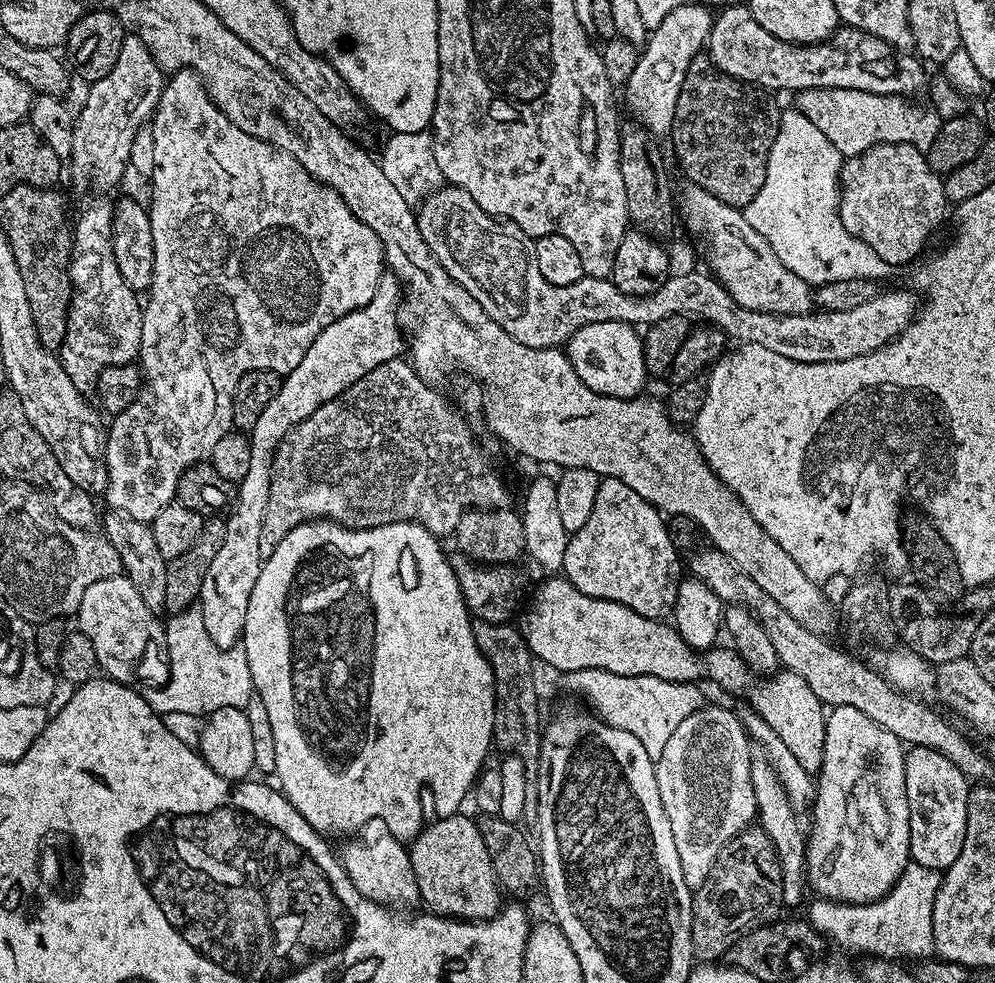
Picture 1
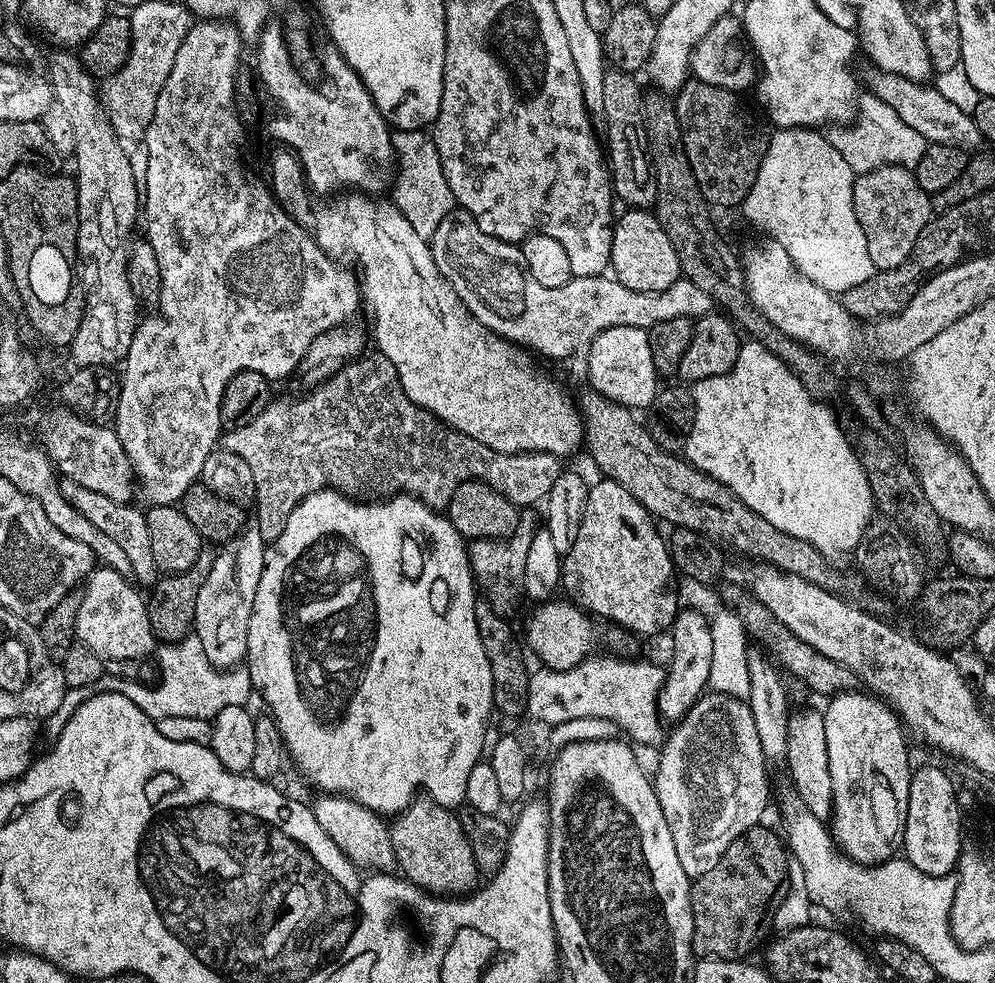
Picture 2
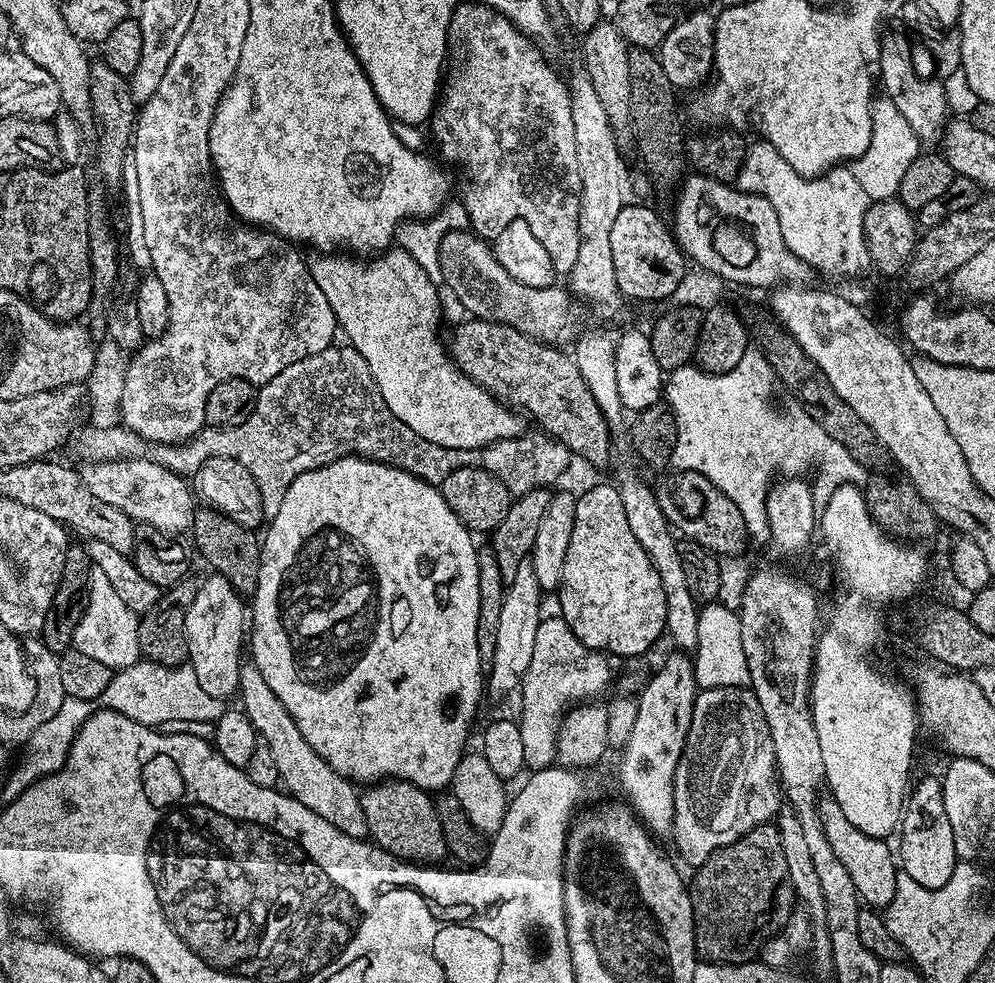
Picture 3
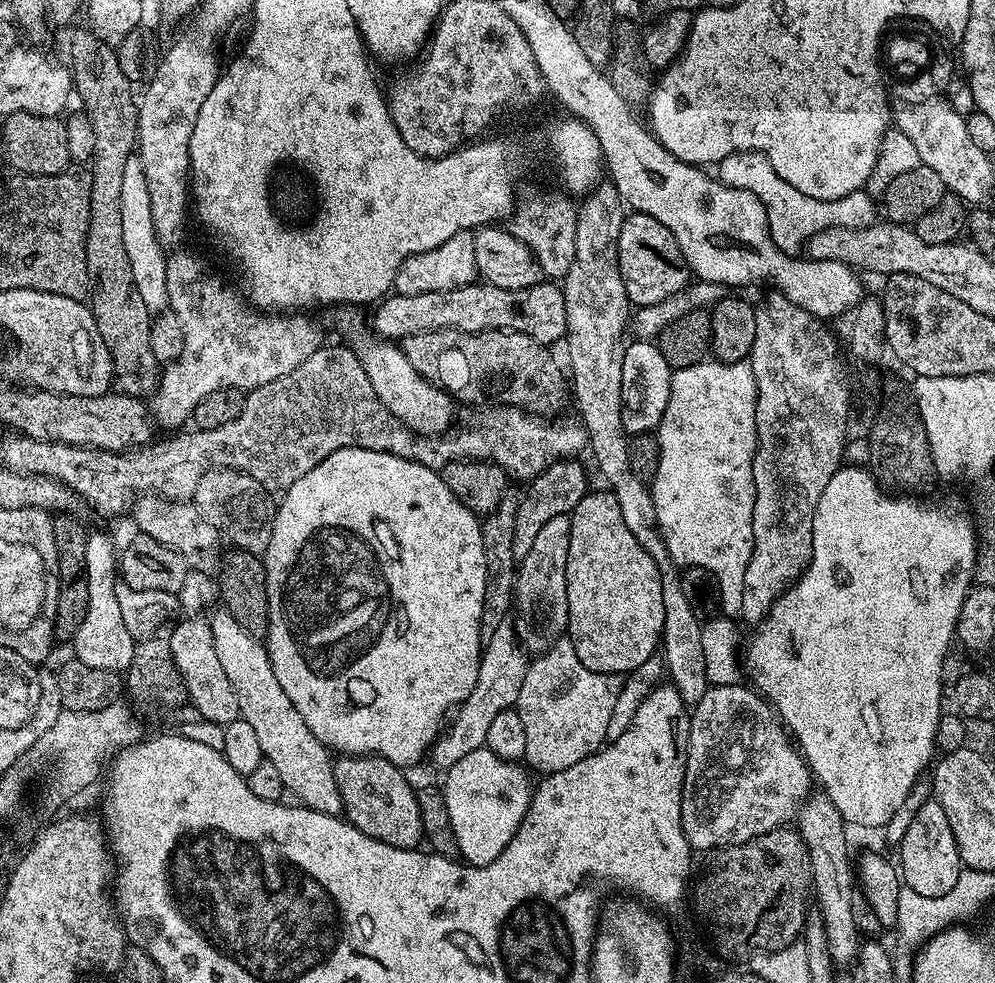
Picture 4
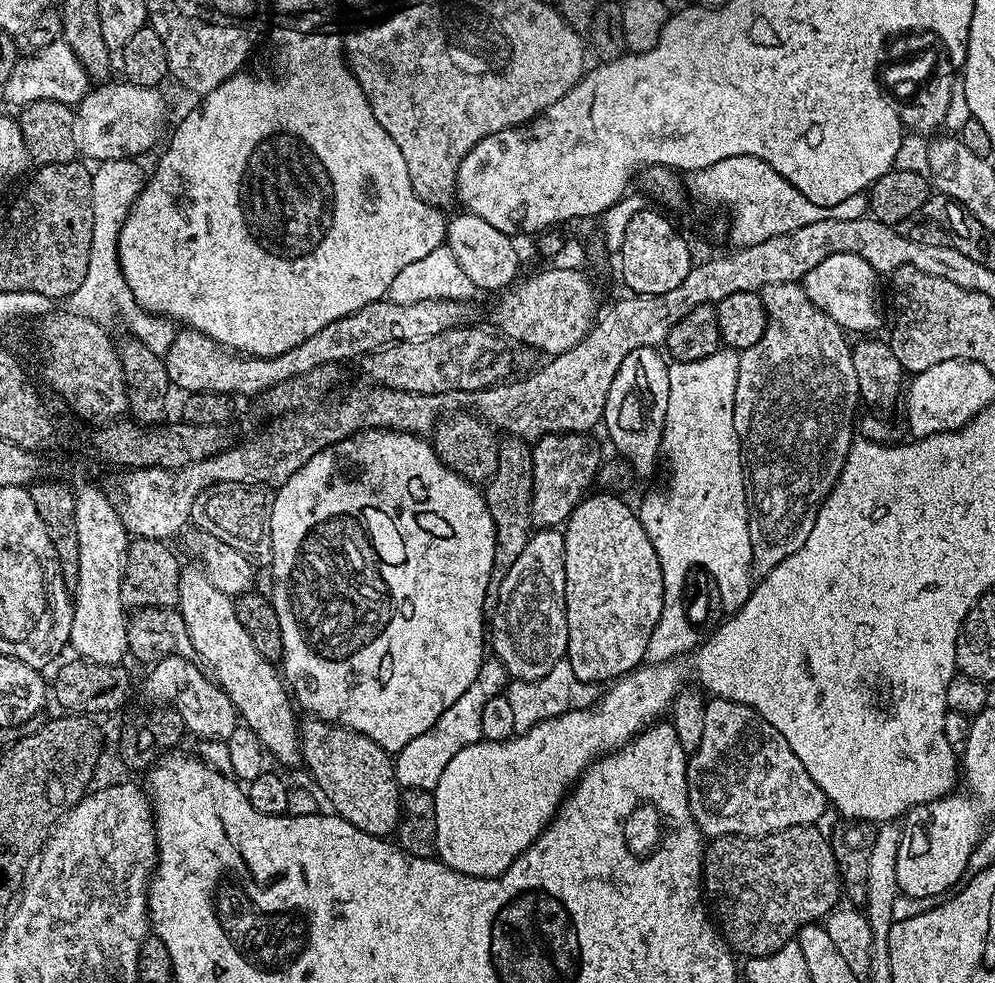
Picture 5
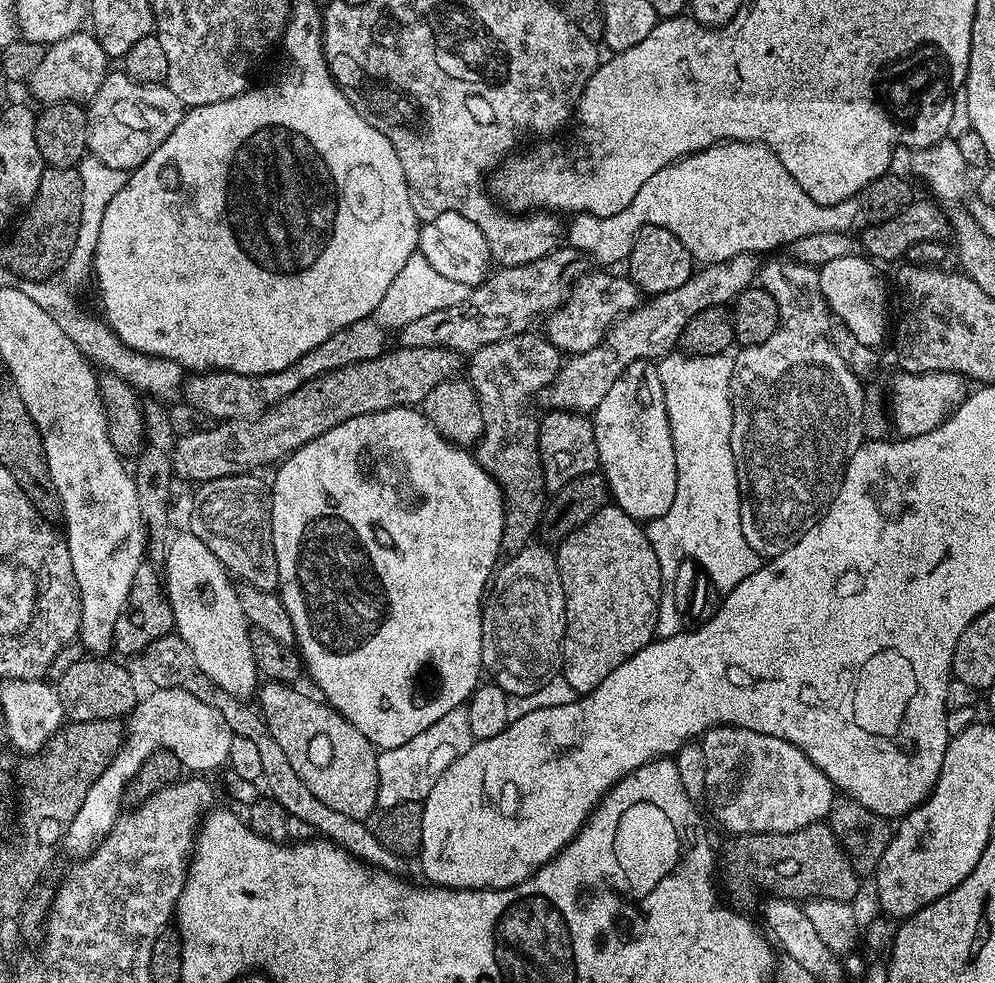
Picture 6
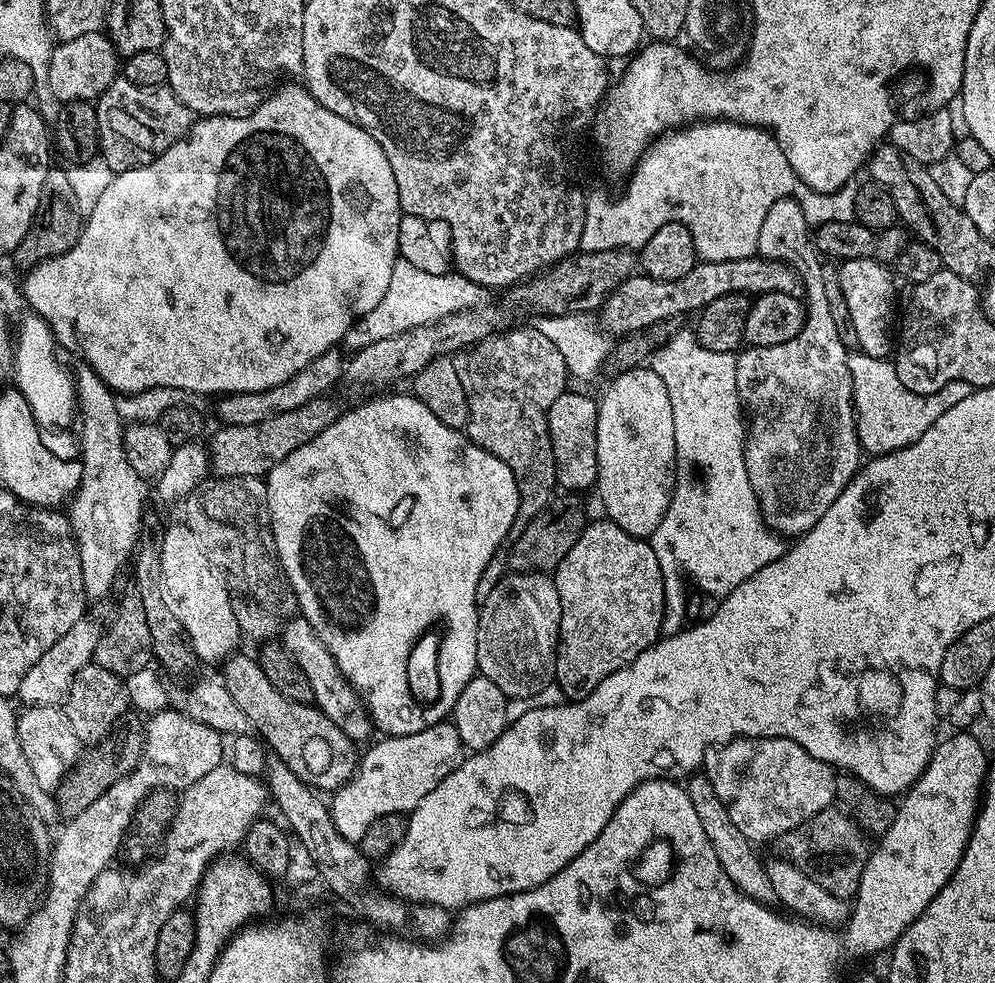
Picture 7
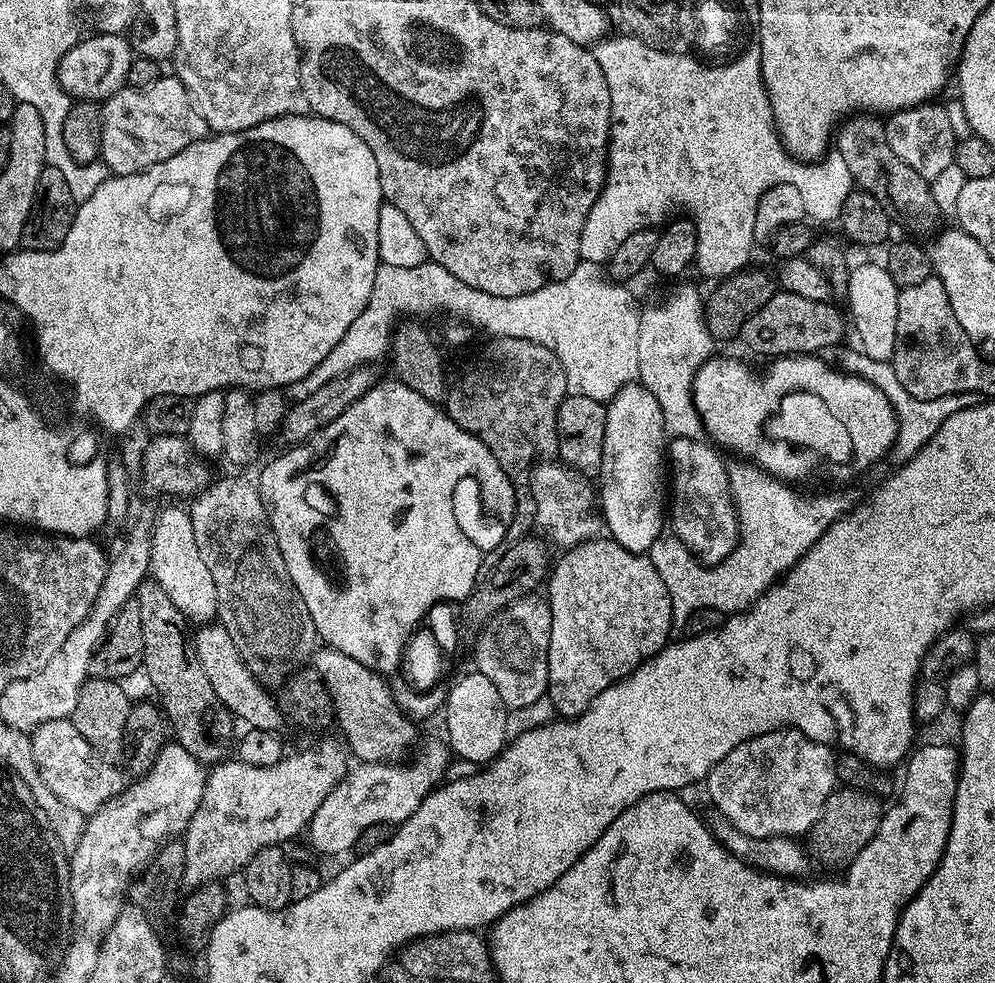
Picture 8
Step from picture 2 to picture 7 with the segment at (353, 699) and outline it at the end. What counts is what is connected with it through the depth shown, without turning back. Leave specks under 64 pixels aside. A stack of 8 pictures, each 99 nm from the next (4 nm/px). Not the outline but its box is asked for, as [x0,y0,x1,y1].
[266,394,518,736]

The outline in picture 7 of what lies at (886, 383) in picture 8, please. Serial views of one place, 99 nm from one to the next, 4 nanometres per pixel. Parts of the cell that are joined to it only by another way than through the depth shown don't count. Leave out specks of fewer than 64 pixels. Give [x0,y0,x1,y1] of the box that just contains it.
[848,350,974,457]

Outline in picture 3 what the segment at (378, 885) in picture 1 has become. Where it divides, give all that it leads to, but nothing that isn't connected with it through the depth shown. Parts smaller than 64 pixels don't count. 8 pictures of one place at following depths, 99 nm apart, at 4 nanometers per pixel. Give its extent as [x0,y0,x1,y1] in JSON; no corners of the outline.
[238,662,367,837]

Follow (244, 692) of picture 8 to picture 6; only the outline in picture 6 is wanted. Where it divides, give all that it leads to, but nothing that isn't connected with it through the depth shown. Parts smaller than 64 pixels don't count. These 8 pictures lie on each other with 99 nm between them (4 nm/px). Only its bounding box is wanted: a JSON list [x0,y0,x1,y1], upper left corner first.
[258,680,378,821]

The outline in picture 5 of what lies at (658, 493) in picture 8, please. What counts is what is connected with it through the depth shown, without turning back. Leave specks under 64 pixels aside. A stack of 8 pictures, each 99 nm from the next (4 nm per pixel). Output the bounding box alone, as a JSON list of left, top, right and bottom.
[602,348,670,477]

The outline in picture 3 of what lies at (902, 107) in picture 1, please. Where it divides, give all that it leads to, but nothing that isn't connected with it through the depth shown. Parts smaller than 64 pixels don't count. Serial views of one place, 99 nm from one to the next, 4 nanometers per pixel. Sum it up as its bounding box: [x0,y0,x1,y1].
[851,98,922,201]

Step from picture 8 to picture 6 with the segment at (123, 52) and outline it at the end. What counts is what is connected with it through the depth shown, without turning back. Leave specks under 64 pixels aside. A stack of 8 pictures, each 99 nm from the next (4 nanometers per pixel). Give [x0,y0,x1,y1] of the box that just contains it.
[26,30,110,105]

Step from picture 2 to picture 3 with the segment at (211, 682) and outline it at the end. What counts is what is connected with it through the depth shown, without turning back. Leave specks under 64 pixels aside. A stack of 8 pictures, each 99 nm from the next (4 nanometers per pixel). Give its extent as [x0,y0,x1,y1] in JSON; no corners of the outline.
[2,658,226,801]

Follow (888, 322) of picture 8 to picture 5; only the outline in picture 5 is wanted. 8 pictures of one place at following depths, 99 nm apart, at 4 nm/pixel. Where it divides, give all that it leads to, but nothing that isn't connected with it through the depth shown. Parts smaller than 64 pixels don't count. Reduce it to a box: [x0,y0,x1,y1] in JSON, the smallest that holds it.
[802,254,880,334]

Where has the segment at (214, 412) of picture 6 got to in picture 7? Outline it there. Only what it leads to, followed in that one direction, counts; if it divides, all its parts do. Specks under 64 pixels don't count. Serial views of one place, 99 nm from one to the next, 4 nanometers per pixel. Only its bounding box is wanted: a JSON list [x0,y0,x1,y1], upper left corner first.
[215,347,346,426]

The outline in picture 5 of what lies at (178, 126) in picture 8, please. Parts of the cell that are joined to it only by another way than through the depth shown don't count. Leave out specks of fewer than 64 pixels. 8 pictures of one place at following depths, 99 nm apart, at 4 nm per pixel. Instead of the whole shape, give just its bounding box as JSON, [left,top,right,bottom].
[74,82,164,162]

